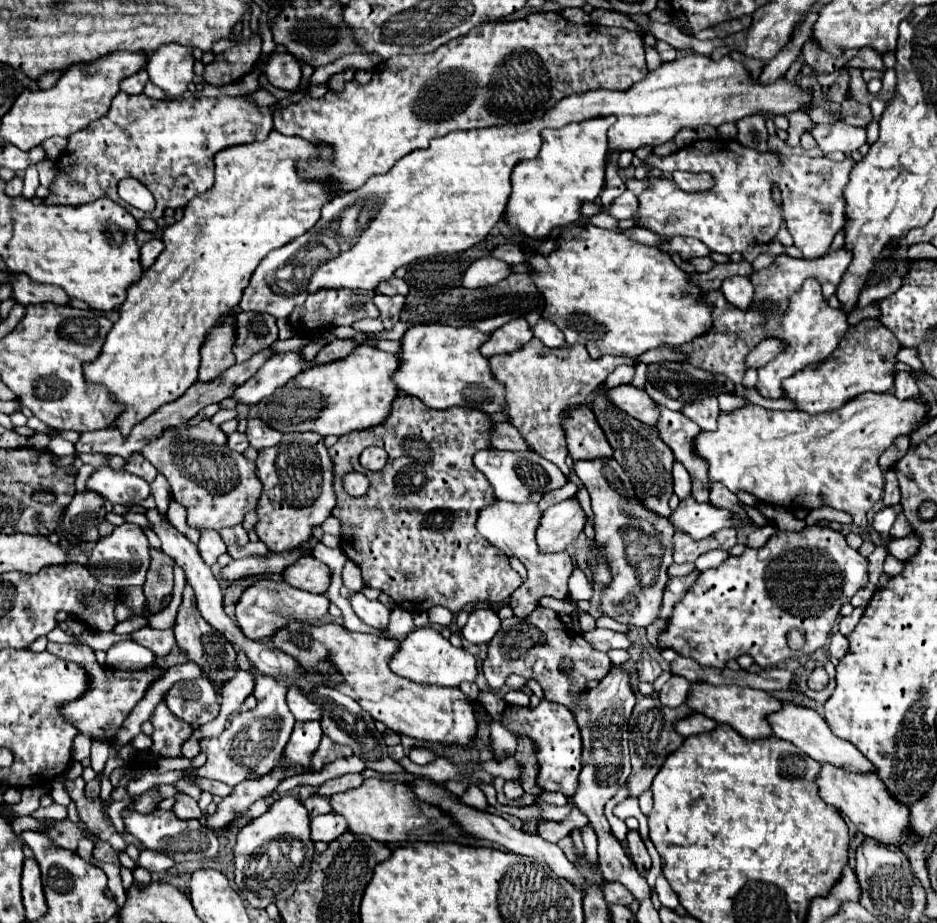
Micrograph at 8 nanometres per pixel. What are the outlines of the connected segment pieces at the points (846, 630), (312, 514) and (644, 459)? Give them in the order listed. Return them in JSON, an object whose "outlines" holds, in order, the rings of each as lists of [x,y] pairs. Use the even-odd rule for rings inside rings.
{"outlines":[[[[857,607],[857,609],[853,609],[853,613],[851,613],[849,617],[841,617],[841,621],[839,621],[839,631],[841,631],[843,635],[849,635],[849,633],[855,629],[855,625],[857,625],[859,619],[861,619],[863,609],[865,609],[865,607]]],[[[285,433],[283,439],[259,451],[257,473],[263,483],[263,495],[257,505],[259,523],[255,533],[269,551],[291,551],[309,541],[313,527],[321,525],[335,507],[333,463],[327,447],[317,433]]],[[[597,391],[591,397],[591,409],[595,413],[597,423],[601,425],[601,429],[605,431],[609,445],[613,447],[613,457],[615,461],[625,469],[627,475],[647,475],[647,481],[637,487],[637,495],[641,497],[641,501],[645,503],[645,507],[657,511],[663,517],[671,515],[669,509],[669,497],[673,495],[673,477],[671,477],[671,467],[673,467],[673,451],[669,449],[669,445],[665,445],[657,433],[655,427],[645,425],[637,419],[633,419],[631,415],[625,415],[625,411],[621,411],[619,407],[615,407],[605,391]]]]}

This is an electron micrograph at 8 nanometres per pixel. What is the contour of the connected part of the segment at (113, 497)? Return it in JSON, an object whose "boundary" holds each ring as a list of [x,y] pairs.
{"boundary":[[[111,467],[97,469],[87,487],[101,493],[111,505],[139,505],[151,495],[149,483],[127,471],[113,471]]]}

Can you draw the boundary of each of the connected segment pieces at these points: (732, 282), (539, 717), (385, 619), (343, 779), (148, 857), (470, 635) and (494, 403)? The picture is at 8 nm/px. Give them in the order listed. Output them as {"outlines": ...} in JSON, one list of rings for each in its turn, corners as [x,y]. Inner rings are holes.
{"outlines":[[[[729,277],[725,279],[725,283],[721,285],[721,291],[725,295],[725,299],[735,305],[737,309],[747,311],[753,303],[753,283],[749,277]]],[[[543,699],[537,709],[521,709],[521,707],[509,707],[503,715],[503,727],[507,727],[511,733],[527,735],[537,745],[537,757],[539,757],[539,777],[537,783],[545,791],[561,791],[567,795],[573,795],[571,787],[577,787],[577,775],[581,771],[581,735],[577,733],[577,723],[573,723],[573,715],[569,715],[569,709]]],[[[355,593],[349,601],[351,601],[351,605],[353,605],[353,609],[361,621],[365,621],[367,625],[371,625],[373,629],[379,629],[379,631],[387,629],[391,611],[383,603],[369,601],[363,593]]],[[[347,773],[347,775],[341,775],[341,777],[335,777],[327,783],[323,783],[317,793],[319,795],[335,795],[335,793],[341,793],[341,791],[347,791],[347,789],[353,789],[353,787],[359,787],[363,783],[365,775],[363,773]]],[[[149,849],[139,855],[139,863],[141,863],[141,867],[145,867],[149,871],[155,871],[155,873],[167,871],[167,869],[171,869],[175,865],[175,861],[171,857],[163,855],[159,851],[149,851]]],[[[477,609],[469,615],[469,621],[461,629],[461,635],[463,635],[463,639],[467,639],[473,645],[489,643],[493,639],[493,635],[499,631],[499,625],[501,625],[501,621],[495,611]]],[[[417,325],[411,327],[399,353],[401,365],[393,375],[393,381],[401,391],[419,397],[433,409],[447,409],[453,405],[477,407],[485,413],[505,411],[505,387],[495,379],[489,361],[479,353],[479,347],[489,335],[473,327],[449,327],[449,325]]]]}

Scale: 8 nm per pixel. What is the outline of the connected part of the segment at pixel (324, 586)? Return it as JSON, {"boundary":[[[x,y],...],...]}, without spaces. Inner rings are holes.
{"boundary":[[[303,557],[285,569],[283,581],[291,587],[323,595],[331,585],[331,569],[315,557]]]}

